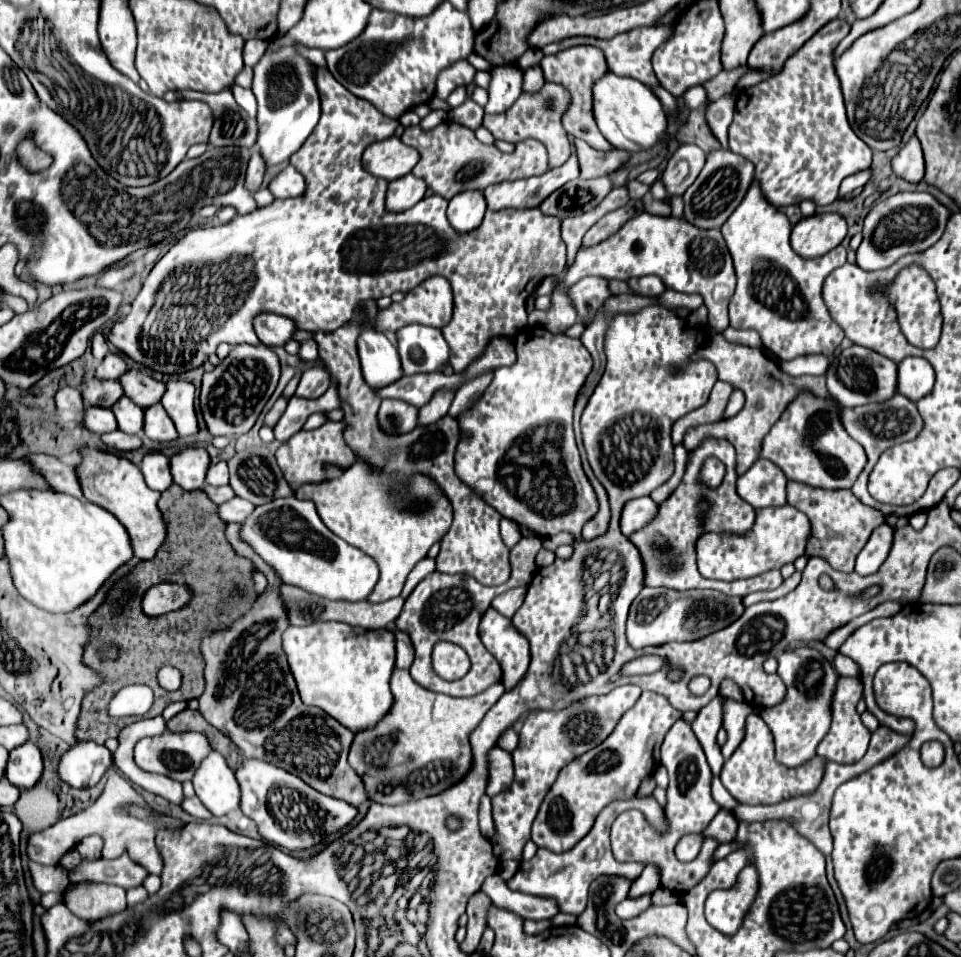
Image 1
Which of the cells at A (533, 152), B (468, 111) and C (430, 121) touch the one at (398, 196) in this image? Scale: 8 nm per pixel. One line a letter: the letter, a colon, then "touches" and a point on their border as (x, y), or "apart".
A: touches (421, 179)
B: apart
C: apart

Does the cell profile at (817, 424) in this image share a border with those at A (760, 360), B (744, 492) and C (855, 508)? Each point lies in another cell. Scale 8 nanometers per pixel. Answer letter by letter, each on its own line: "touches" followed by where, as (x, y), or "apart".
A: touches (784, 411)
B: touches (776, 466)
C: touches (817, 487)

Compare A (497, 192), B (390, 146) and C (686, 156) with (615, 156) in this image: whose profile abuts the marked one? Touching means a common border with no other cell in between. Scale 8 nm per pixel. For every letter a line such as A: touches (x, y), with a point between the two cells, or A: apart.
A: touches (578, 162)
B: apart
C: apart

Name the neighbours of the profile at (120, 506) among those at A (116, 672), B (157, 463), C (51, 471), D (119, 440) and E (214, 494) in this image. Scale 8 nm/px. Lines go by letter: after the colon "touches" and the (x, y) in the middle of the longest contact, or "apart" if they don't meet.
A: touches (164, 528)
B: touches (145, 480)
C: touches (79, 483)
D: touches (114, 451)
E: apart

